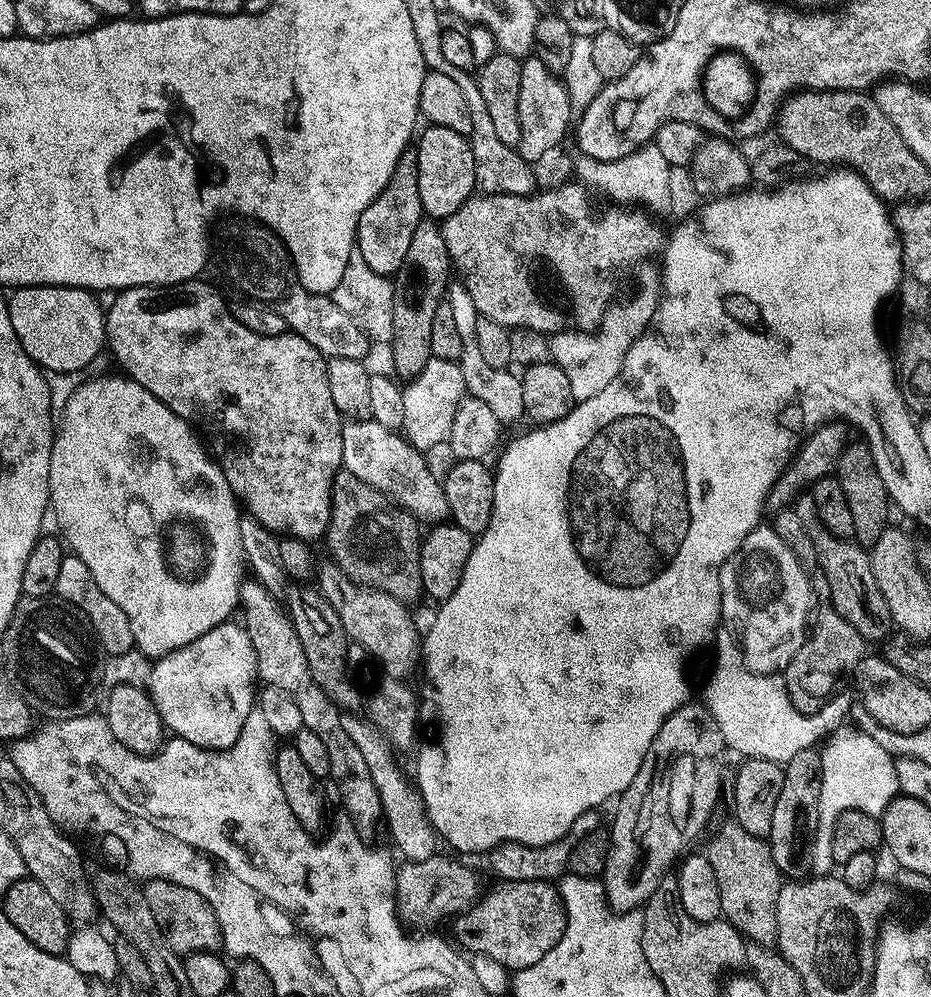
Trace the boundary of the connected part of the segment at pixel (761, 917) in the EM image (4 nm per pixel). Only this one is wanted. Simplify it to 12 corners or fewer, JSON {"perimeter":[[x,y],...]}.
{"perimeter":[[728,818],[706,855],[721,917],[774,934],[782,877],[767,839]]}

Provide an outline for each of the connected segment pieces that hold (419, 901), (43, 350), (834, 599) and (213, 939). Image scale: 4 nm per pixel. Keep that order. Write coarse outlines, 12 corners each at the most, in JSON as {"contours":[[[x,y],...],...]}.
{"contours":[[[460,858],[396,868],[405,925],[455,918],[481,898]],[[15,289],[10,320],[50,374],[82,371],[107,341],[89,289]],[[810,492],[794,507],[814,545],[829,605],[886,614],[869,551],[831,534]],[[143,885],[147,915],[180,958],[219,953],[214,910],[194,890]]]}

